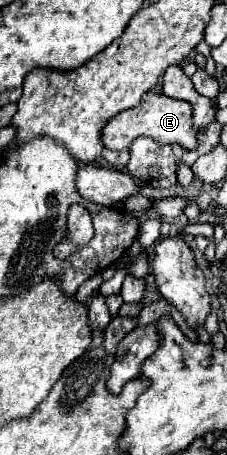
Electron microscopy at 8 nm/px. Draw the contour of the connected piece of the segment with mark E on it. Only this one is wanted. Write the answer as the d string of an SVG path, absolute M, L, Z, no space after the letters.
M148 91L140 107L124 111L124 115L116 115L116 119L112 119L108 127L104 127L104 145L114 151L130 149L136 137L150 137L156 143L168 143L168 145L178 143L186 151L194 151L198 147L198 127L194 127L192 123L192 105L184 99L172 99L162 93Z

